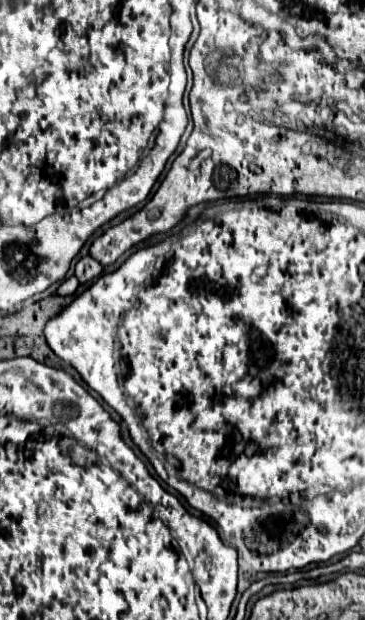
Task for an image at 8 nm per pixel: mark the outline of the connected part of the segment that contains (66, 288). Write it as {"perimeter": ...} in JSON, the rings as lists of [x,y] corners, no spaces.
{"perimeter":[[[75,276],[65,279],[57,289],[57,294],[60,296],[74,295],[80,286],[79,281]]]}

